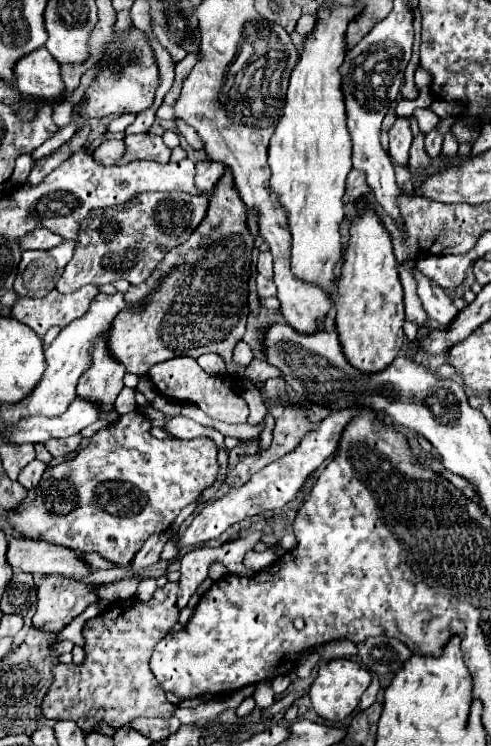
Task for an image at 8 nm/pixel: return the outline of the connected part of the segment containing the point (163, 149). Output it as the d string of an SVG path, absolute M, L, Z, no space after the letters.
M133 134L125 138L125 154L117 160L119 164L127 164L133 160L153 160L159 164L167 164L171 150L163 144L161 136L153 134Z

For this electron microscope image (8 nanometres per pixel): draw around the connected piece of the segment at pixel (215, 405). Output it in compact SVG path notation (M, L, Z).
M179 356L179 358L171 358L165 362L159 362L155 366L151 366L149 370L149 378L153 380L153 384L157 386L159 394L165 398L173 398L177 402L189 402L199 406L205 414L209 414L213 420L221 420L221 422L247 422L249 416L249 408L247 402L243 400L241 394L237 394L235 390L235 382L231 378L221 378L221 376L211 376L205 374L195 358L187 358L187 356Z

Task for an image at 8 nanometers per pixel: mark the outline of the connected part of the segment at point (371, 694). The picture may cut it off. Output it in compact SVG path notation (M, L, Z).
M373 680L373 682L371 682L371 686L369 686L369 688L365 690L365 694L363 694L363 698L361 698L361 702L359 702L359 708L361 708L361 710L369 708L369 706L375 702L377 692L379 692L379 682L377 682L377 680Z

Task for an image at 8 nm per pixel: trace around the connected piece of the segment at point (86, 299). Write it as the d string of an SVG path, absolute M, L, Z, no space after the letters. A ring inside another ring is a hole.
M83 286L75 294L59 294L53 290L45 298L19 298L11 308L11 316L33 328L43 338L47 328L63 328L81 318L95 296L97 286Z

